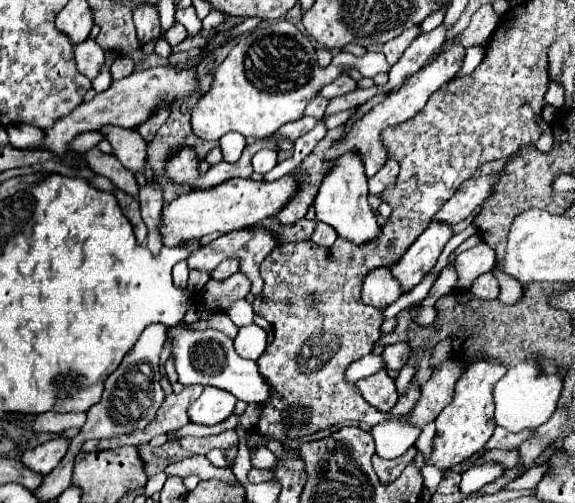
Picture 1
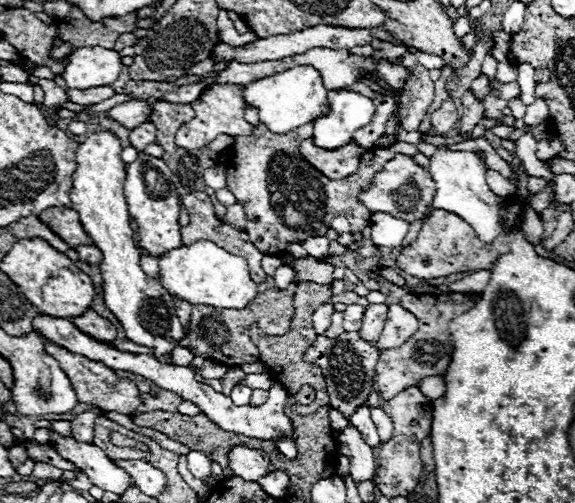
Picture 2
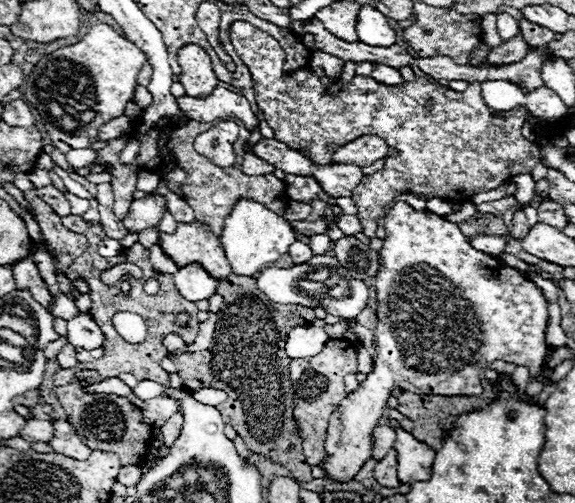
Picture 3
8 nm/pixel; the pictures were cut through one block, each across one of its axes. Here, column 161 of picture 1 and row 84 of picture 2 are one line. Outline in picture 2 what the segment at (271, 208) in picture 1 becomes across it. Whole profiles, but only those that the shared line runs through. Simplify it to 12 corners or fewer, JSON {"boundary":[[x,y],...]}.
{"boundary":[[214,84],[176,134],[186,150],[248,136],[242,86]]}

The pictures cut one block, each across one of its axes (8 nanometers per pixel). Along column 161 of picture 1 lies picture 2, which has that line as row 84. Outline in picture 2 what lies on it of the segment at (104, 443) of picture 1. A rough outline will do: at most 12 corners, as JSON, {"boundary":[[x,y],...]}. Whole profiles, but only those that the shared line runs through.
{"boundary":[[416,56],[400,62],[412,78],[400,96],[402,128],[416,132],[434,100],[434,82]]}

